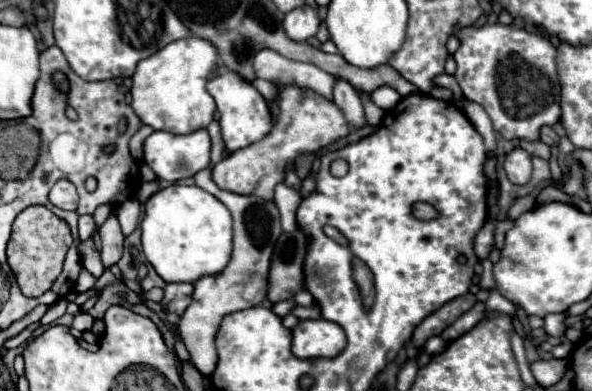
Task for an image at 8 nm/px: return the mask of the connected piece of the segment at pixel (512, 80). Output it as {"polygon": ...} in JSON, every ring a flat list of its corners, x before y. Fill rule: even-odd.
{"polygon":[[499,23,479,29,463,27,455,35,461,41,461,47,453,55,457,61,455,79,465,99,483,105,495,131,505,139,537,141,543,125,553,125,561,119,555,47,549,39]]}

